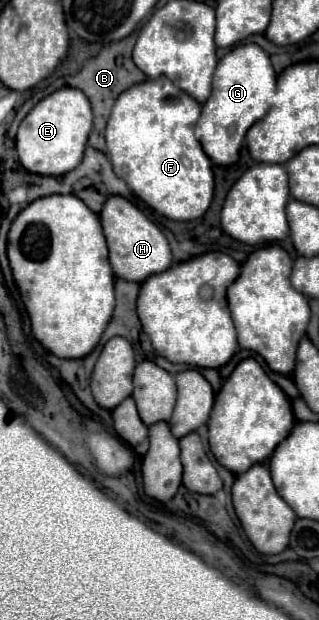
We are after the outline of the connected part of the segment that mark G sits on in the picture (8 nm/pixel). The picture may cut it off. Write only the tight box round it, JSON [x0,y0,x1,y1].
[195,44,277,164]

